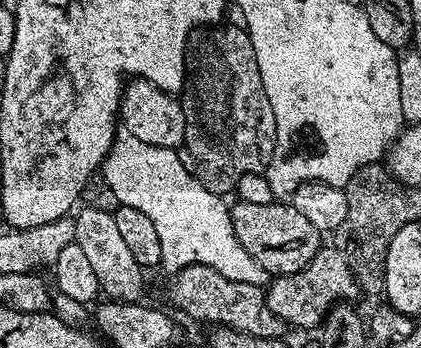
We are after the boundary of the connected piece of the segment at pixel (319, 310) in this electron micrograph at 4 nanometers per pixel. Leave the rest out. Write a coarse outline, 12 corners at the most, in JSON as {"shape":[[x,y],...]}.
{"shape":[[333,243],[298,273],[274,276],[265,306],[279,322],[309,329],[358,296]]}

